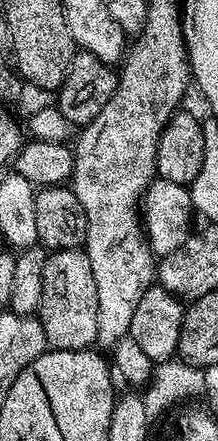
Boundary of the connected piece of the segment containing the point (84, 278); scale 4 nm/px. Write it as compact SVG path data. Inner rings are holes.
M85 250L54 251L44 265L44 289L42 303L36 312L42 320L46 342L56 351L84 351L98 343L98 322L96 321L96 277L92 277L92 265Z

